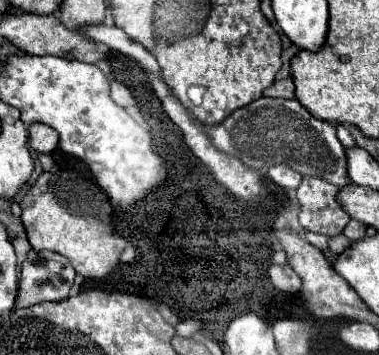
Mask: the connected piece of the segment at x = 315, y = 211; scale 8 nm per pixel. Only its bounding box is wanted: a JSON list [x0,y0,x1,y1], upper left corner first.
[297,177,351,235]

